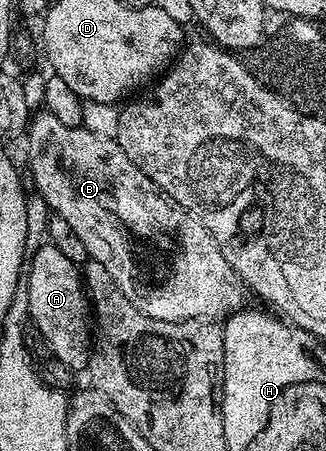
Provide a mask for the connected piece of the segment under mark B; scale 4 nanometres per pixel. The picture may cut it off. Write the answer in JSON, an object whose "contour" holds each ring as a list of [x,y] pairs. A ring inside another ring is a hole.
{"contour":[[[48,110],[39,111],[28,123],[29,134],[34,134],[35,139],[34,152],[30,155],[34,187],[51,212],[72,225],[76,237],[84,241],[87,256],[107,267],[112,280],[141,315],[177,324],[182,319],[218,321],[243,310],[248,287],[232,265],[228,265],[216,236],[198,216],[178,206],[141,169],[132,165],[117,138],[99,137],[80,125],[56,121]]]}

